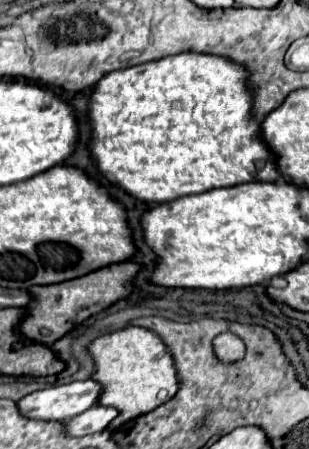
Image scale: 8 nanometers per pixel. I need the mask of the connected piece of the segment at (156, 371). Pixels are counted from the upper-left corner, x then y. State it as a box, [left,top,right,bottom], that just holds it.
[88,327,178,429]

